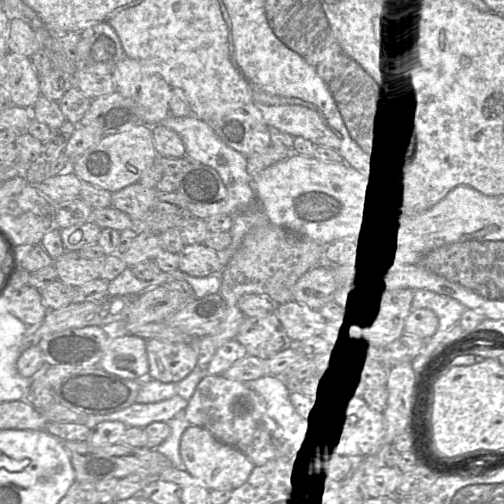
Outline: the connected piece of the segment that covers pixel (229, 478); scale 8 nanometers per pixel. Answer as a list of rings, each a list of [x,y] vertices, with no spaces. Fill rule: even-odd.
[[[190,425],[182,434],[180,455],[186,470],[209,490],[229,490],[241,486],[255,465],[238,449],[229,446],[202,427]]]

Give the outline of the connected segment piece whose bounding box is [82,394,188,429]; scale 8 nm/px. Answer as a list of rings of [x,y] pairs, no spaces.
[[[176,394],[170,399],[154,403],[134,403],[110,414],[83,416],[82,423],[93,429],[103,421],[120,421],[127,427],[145,428],[153,422],[168,422],[183,413],[188,401]]]

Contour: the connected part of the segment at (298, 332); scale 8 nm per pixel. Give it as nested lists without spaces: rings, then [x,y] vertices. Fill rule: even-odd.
[[[295,300],[276,304],[274,312],[293,342],[320,336],[325,327],[326,320],[318,310],[313,310]]]

